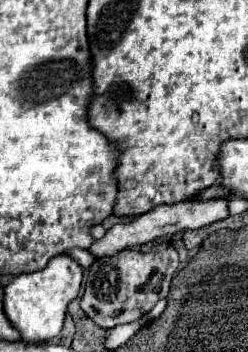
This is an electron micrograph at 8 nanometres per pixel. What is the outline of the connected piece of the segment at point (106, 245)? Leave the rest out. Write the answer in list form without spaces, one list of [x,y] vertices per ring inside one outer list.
[[[215,198],[215,200],[187,200],[187,202],[179,202],[179,204],[161,204],[151,208],[149,212],[137,216],[133,222],[129,224],[115,224],[111,230],[107,230],[107,234],[101,240],[93,240],[93,244],[89,246],[89,252],[93,256],[113,256],[125,248],[133,248],[137,244],[145,244],[151,240],[157,240],[165,234],[175,234],[179,230],[195,230],[195,228],[203,228],[207,224],[213,224],[217,220],[223,220],[227,216],[227,200],[225,198]]]

